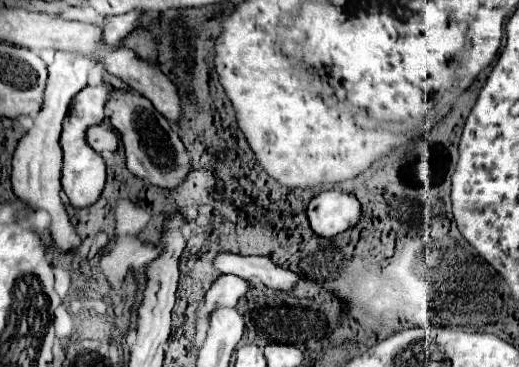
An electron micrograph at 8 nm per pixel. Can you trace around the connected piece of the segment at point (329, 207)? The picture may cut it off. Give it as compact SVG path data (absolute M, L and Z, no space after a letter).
M326 189L318 193L308 205L308 219L312 231L320 237L334 237L358 223L360 203L352 193Z

